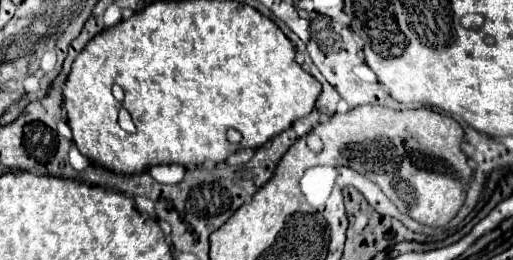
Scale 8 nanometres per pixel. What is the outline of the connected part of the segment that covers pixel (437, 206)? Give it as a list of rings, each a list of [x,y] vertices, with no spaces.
[[[356,106],[346,114],[330,116],[324,128],[324,134],[320,134],[324,142],[322,164],[348,166],[368,176],[374,184],[380,186],[380,190],[396,204],[402,214],[426,226],[446,226],[460,210],[466,188],[470,184],[470,166],[464,152],[460,150],[464,130],[454,118],[442,116],[428,108],[392,110],[382,106]]]

